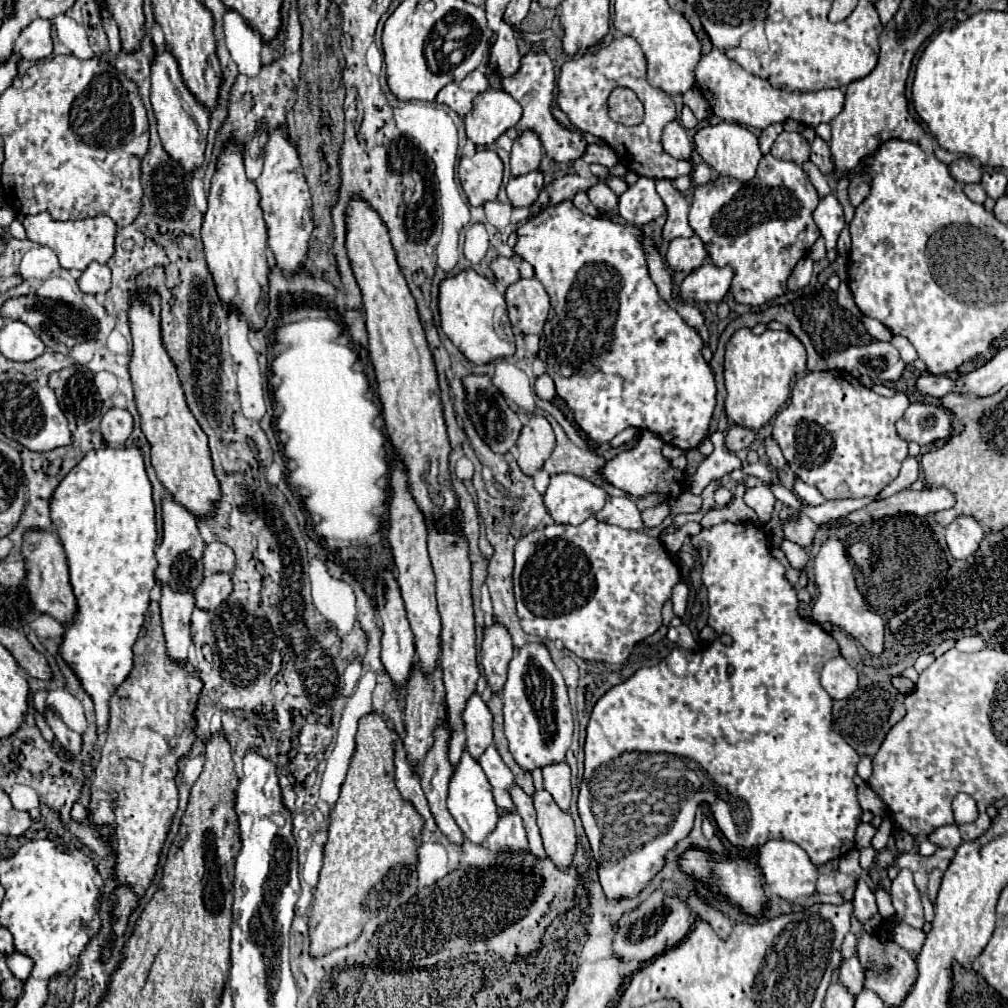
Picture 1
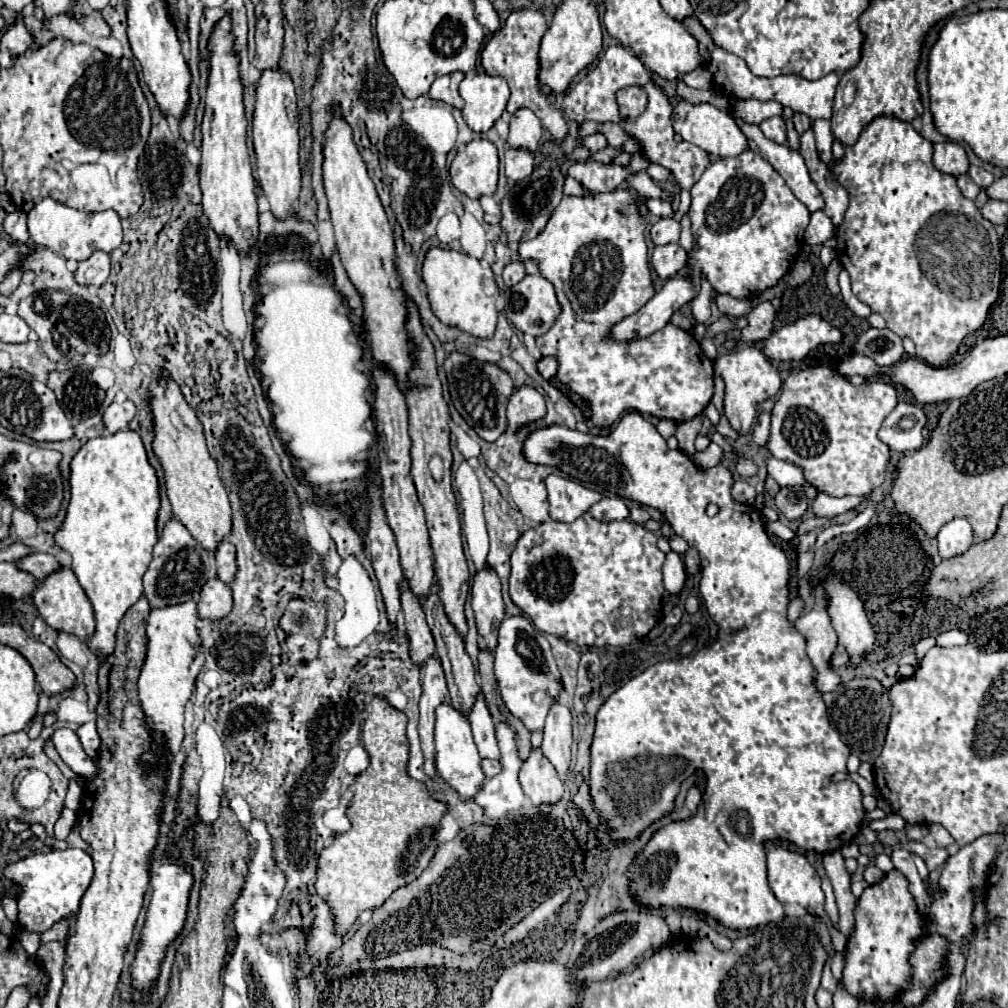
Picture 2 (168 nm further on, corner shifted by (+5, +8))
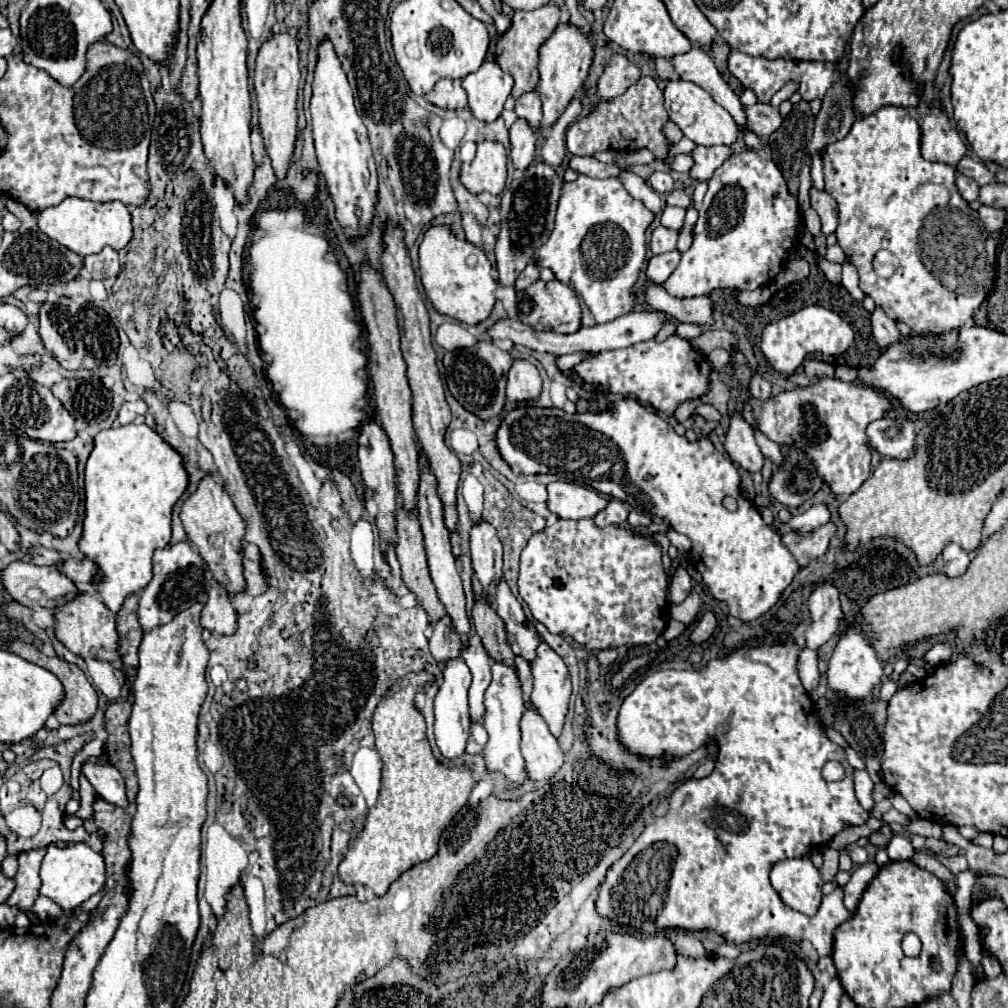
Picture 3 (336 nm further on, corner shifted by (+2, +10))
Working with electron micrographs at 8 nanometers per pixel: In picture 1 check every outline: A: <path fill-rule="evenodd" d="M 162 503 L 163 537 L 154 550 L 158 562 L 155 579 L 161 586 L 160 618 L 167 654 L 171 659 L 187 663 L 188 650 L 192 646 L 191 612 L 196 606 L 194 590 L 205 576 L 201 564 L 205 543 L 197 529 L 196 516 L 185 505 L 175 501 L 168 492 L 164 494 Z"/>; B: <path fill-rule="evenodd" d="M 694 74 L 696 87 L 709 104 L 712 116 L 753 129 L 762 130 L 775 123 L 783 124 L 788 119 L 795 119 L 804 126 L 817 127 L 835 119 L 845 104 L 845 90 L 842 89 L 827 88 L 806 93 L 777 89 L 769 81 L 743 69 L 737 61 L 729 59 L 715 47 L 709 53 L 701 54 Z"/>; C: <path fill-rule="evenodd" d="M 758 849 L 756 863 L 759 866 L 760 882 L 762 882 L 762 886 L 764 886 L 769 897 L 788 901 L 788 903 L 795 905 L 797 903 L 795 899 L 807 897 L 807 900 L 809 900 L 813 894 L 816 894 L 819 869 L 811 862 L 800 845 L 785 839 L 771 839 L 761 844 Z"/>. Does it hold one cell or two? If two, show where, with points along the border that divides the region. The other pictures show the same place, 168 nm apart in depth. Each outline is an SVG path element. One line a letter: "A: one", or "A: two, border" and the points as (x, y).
A: two, border (160, 584), (164, 583), (177, 590), (193, 592)
B: one
C: one

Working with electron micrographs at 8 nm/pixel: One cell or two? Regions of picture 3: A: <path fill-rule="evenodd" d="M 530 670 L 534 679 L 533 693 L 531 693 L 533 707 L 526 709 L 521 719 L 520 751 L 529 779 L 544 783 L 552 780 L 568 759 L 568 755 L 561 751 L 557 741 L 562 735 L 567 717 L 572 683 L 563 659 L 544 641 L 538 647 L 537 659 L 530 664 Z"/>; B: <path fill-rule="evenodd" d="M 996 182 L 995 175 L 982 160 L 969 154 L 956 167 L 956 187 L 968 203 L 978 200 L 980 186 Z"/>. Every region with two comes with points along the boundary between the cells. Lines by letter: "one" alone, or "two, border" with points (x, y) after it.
A: two, border (533, 707), (546, 724), (548, 730), (557, 739)
B: two, border (956, 172), (959, 171), (966, 176), (970, 176), (979, 186)

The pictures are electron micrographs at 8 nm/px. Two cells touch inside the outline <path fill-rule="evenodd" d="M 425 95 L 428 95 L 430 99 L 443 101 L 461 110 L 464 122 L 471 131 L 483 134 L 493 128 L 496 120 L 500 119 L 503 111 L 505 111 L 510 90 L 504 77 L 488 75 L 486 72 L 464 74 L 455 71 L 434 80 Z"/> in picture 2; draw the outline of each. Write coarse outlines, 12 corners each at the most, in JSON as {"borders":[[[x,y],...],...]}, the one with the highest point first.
{"borders":[[[458,71],[438,77],[425,95],[462,110]],[[465,74],[461,112],[471,131],[493,128],[507,107],[504,77]]]}

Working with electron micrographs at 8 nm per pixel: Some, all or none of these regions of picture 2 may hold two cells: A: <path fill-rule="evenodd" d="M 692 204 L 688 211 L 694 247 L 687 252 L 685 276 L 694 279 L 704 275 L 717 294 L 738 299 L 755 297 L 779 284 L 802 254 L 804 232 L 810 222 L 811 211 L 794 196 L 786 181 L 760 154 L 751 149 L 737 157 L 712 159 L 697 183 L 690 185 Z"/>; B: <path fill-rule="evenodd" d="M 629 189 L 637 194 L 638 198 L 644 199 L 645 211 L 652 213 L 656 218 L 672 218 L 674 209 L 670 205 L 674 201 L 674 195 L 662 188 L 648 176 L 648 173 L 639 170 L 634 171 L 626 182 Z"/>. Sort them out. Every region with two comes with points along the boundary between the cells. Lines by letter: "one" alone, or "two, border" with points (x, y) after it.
A: one
B: two, border (644, 199), (651, 197), (670, 203)

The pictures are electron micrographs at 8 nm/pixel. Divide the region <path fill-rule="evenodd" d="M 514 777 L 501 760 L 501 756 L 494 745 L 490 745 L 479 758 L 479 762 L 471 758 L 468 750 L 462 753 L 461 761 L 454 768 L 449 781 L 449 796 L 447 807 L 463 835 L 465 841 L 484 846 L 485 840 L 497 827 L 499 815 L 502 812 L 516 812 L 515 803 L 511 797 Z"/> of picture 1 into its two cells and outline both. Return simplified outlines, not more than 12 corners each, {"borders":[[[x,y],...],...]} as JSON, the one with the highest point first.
{"borders":[[[494,745],[478,763],[491,784],[498,810],[516,812],[515,783]],[[468,750],[450,778],[447,807],[484,846],[502,811]]]}

